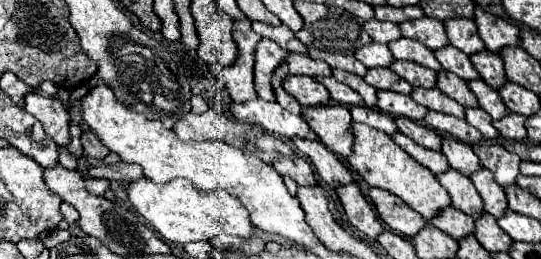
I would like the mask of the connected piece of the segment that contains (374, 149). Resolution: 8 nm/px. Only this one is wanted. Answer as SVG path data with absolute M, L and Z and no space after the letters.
M354 122L352 136L354 136L352 154L346 160L368 182L368 186L376 186L376 188L396 194L408 206L412 206L418 214L422 214L426 218L426 222L430 222L432 216L436 216L436 212L440 212L440 208L450 206L448 192L444 192L444 188L436 180L436 176L428 168L420 166L398 144L394 144L394 140L388 134L382 134L380 130L374 130L364 124Z

